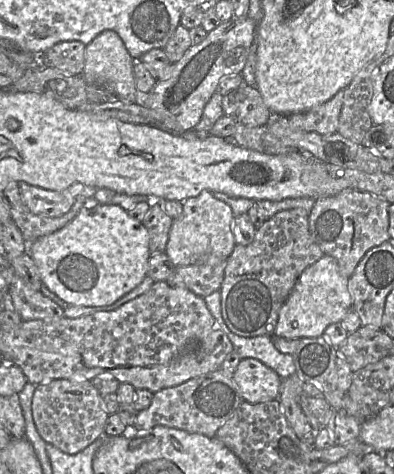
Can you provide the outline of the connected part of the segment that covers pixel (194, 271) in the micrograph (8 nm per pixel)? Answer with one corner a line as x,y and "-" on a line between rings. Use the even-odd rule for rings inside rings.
226,260
212,265
176,266
174,274
166,281
172,286
187,288
205,298
220,290
225,267

